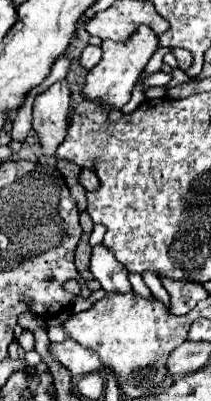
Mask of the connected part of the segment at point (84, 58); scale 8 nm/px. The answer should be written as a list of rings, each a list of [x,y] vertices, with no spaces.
[[[89,44],[85,50],[83,50],[83,54],[81,54],[81,58],[79,58],[79,62],[81,62],[81,66],[85,66],[85,68],[93,68],[93,66],[97,66],[97,62],[101,60],[101,48],[99,46],[93,46],[93,44]]]

